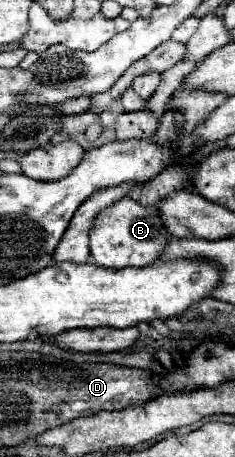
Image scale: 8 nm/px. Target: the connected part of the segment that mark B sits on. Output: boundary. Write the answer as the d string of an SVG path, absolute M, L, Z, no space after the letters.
M122 198L112 206L100 210L90 228L90 254L98 266L122 270L128 266L142 268L158 260L168 242L168 230L162 226L158 212L146 208L132 198Z

